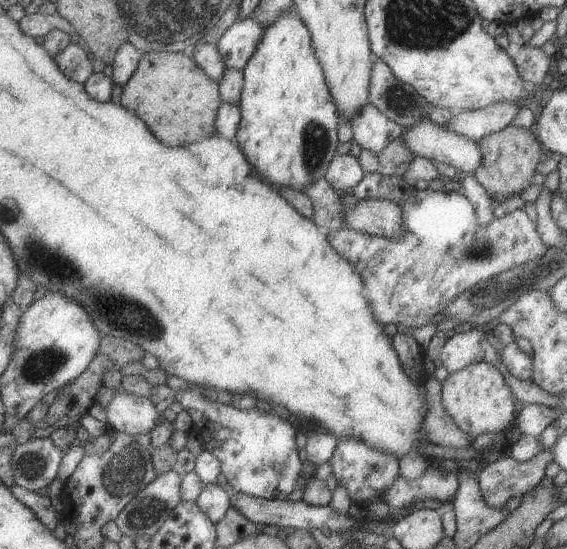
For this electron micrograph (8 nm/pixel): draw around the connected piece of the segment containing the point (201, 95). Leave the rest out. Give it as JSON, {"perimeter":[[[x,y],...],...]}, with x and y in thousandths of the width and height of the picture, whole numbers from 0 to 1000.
{"perimeter":[[[326,95],[252,97],[222,155],[212,191],[235,204],[293,266],[321,266],[379,244],[383,197],[392,189],[383,149]]]}

